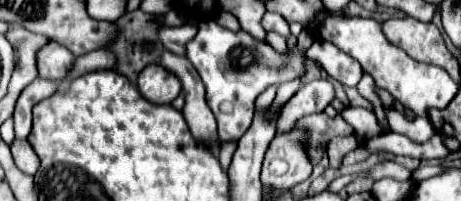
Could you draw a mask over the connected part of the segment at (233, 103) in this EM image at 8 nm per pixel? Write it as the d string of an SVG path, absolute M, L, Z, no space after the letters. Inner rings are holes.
M214 19L200 23L196 37L186 45L186 57L206 85L206 101L218 121L218 137L222 143L238 141L248 131L254 117L254 101L262 91L300 79L306 73L306 51L314 39L310 29L302 29L296 37L296 45L288 47L286 53L278 53L270 43L252 37L248 31L230 31L220 27Z

